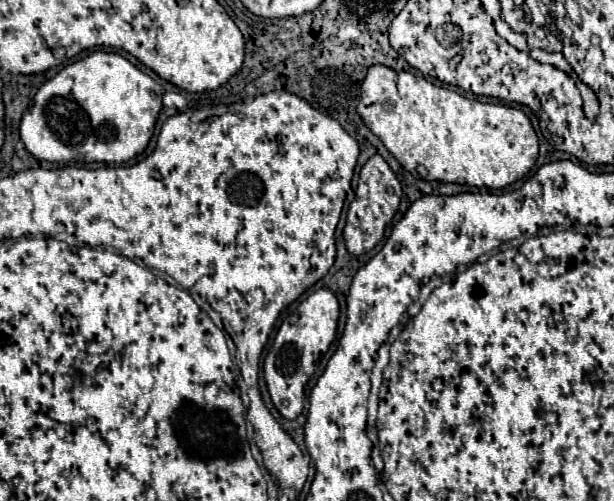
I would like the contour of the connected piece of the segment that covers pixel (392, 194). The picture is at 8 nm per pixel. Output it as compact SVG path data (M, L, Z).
M374 155L372 159L368 159L368 163L360 171L356 197L350 203L348 213L346 213L344 245L350 255L354 255L354 257L364 255L382 241L386 225L392 221L392 217L398 211L400 197L402 197L402 185L398 181L398 177L394 175L394 171L388 167L388 163L380 155Z

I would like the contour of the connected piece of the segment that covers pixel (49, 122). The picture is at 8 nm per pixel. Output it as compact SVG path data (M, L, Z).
M94 51L80 61L64 67L54 79L46 81L34 95L34 103L20 121L20 139L40 161L84 161L84 163L124 163L140 155L154 135L154 125L162 109L162 87L118 53Z

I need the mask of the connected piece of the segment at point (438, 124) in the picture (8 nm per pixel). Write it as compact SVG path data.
M384 65L368 69L362 83L358 115L406 171L416 175L416 167L424 165L430 171L430 181L504 189L522 179L538 159L538 137L530 125L530 119L520 109L468 99L456 91L438 87L424 77L416 77L406 71L398 73Z

